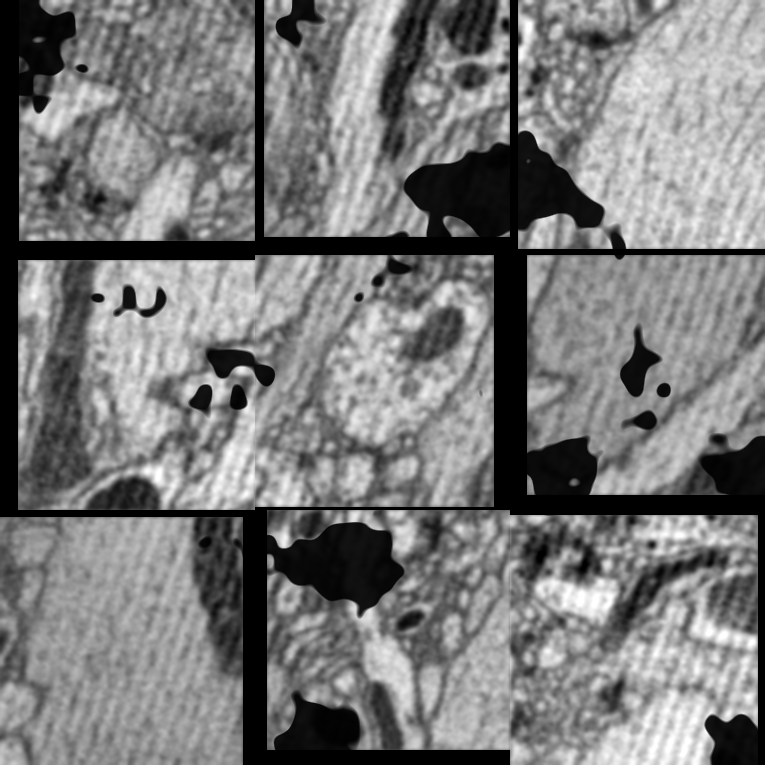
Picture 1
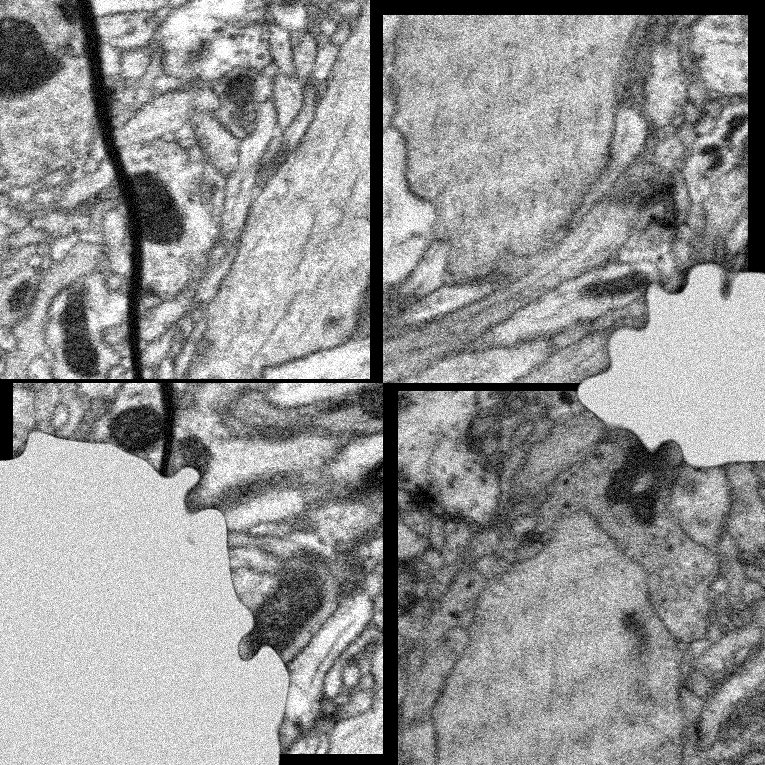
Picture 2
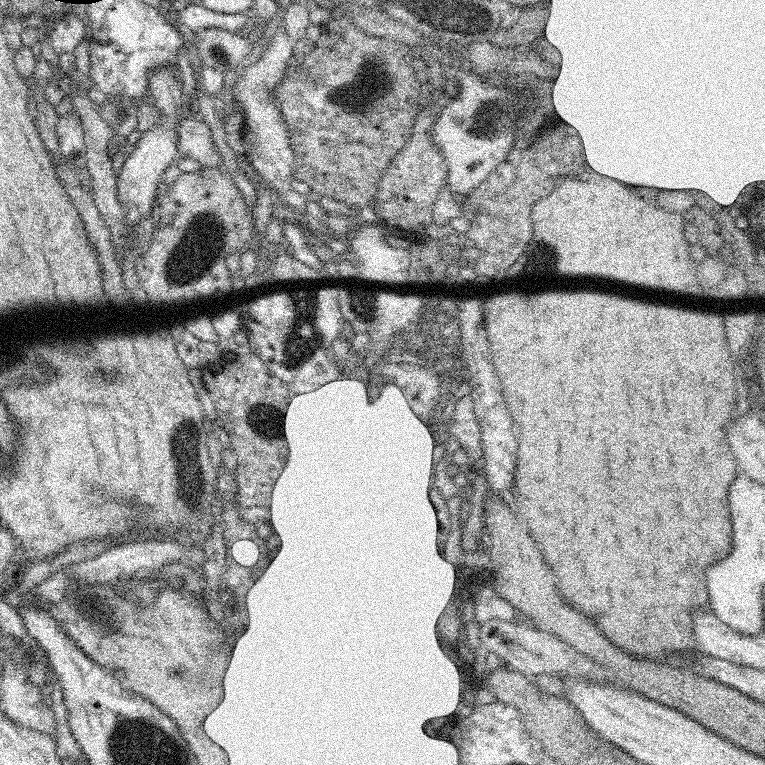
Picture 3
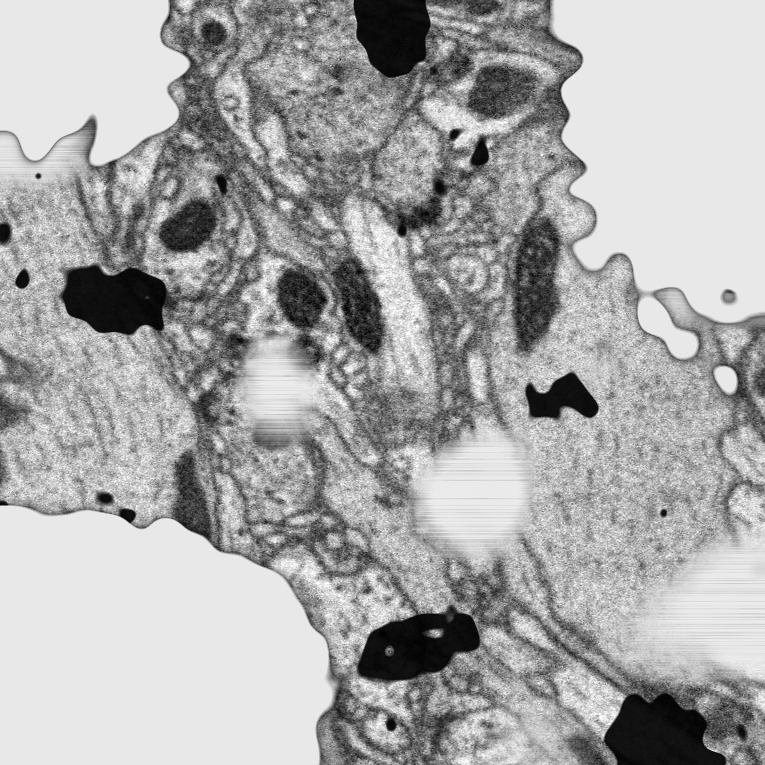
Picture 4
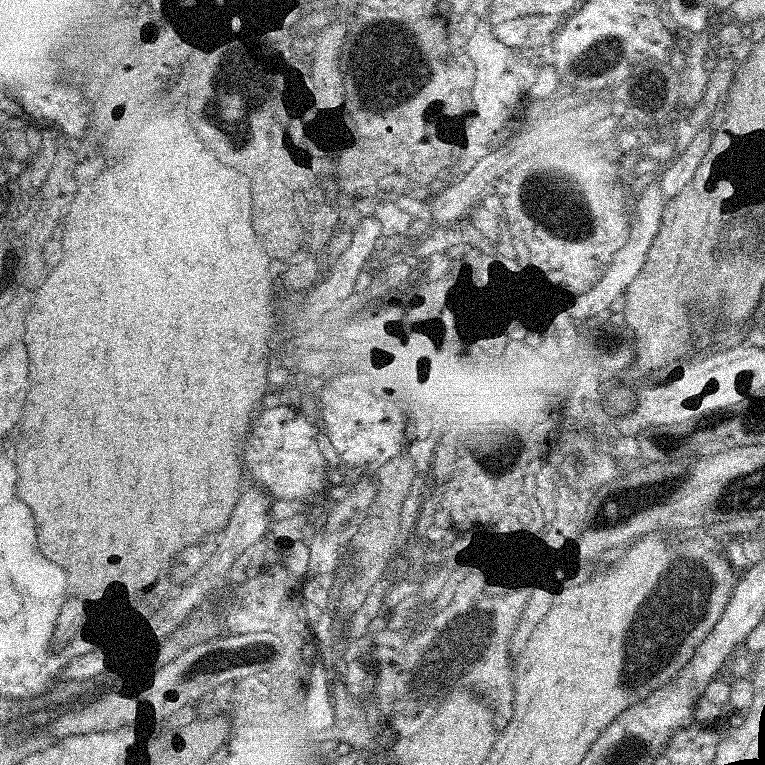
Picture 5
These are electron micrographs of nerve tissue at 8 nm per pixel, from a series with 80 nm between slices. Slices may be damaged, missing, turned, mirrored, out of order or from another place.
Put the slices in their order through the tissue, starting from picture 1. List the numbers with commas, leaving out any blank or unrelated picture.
1, 4, 3, 2, 5

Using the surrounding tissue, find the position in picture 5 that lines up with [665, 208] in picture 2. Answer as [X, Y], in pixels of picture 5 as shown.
[290, 577]

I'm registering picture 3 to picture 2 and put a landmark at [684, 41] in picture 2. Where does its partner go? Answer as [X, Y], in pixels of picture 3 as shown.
[448, 388]

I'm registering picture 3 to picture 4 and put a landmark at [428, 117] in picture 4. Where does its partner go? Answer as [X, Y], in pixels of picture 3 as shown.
[429, 143]

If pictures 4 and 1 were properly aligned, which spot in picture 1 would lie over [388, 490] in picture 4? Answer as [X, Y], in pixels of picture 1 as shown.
[384, 216]

